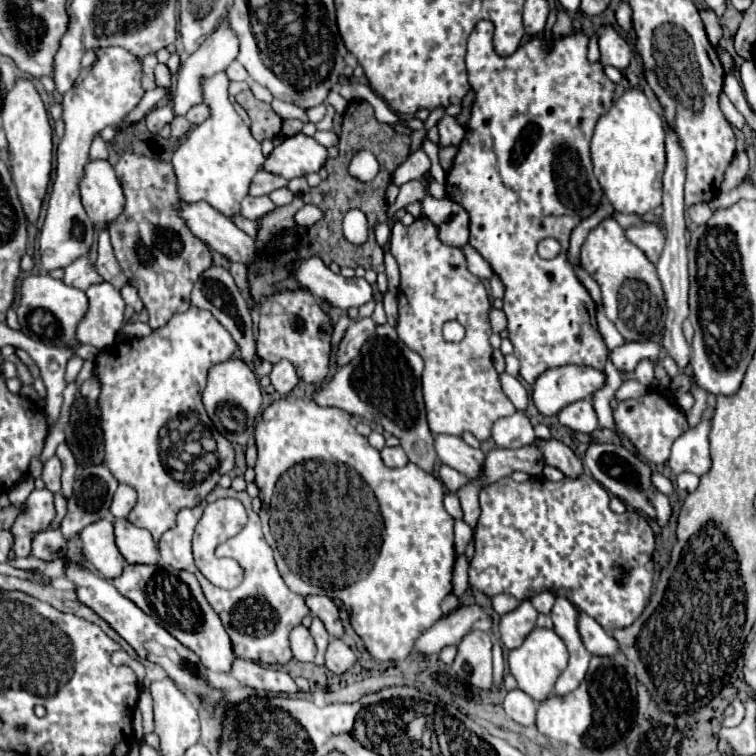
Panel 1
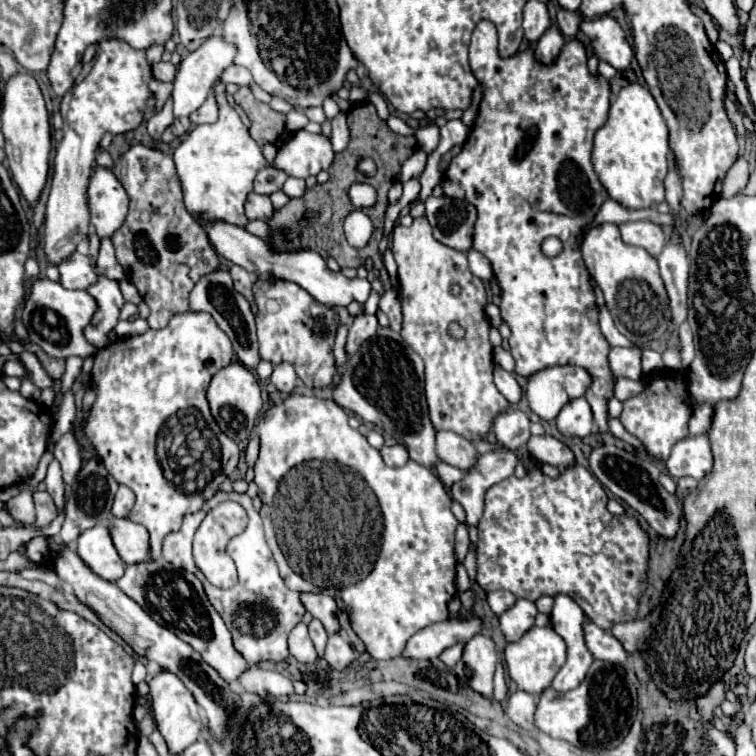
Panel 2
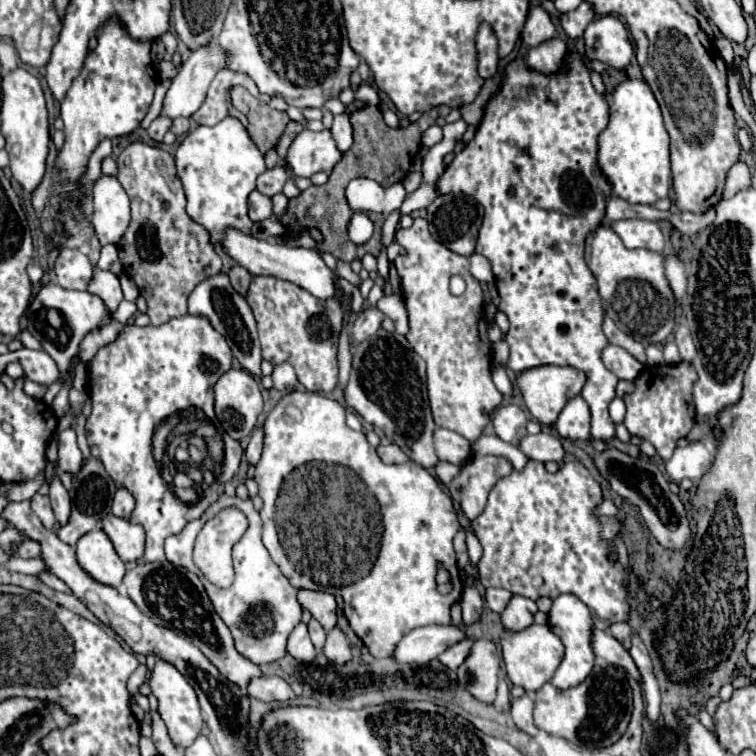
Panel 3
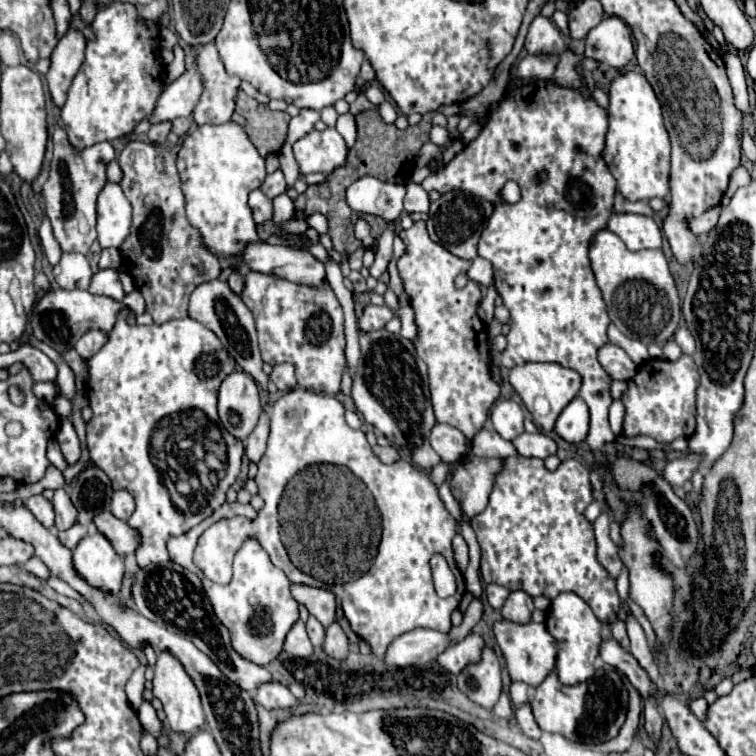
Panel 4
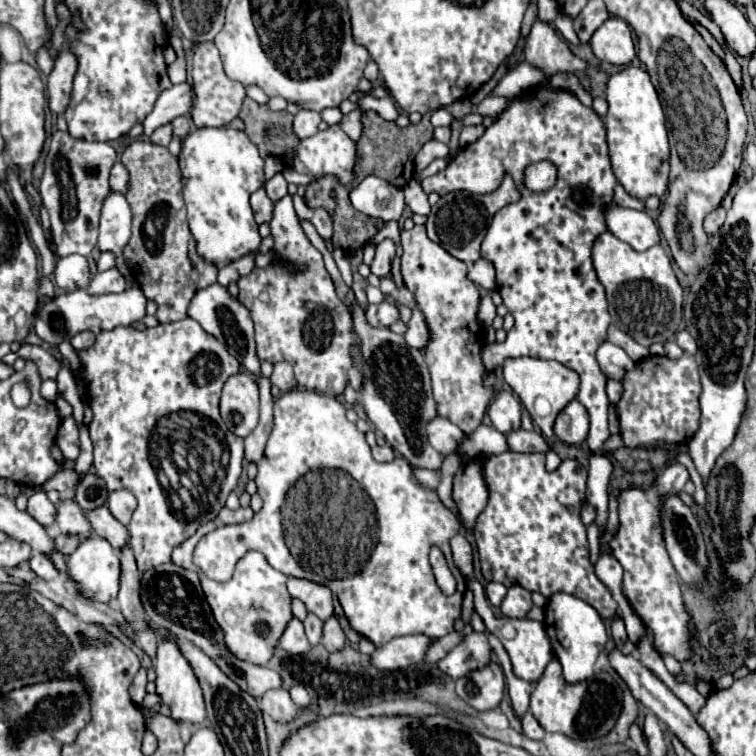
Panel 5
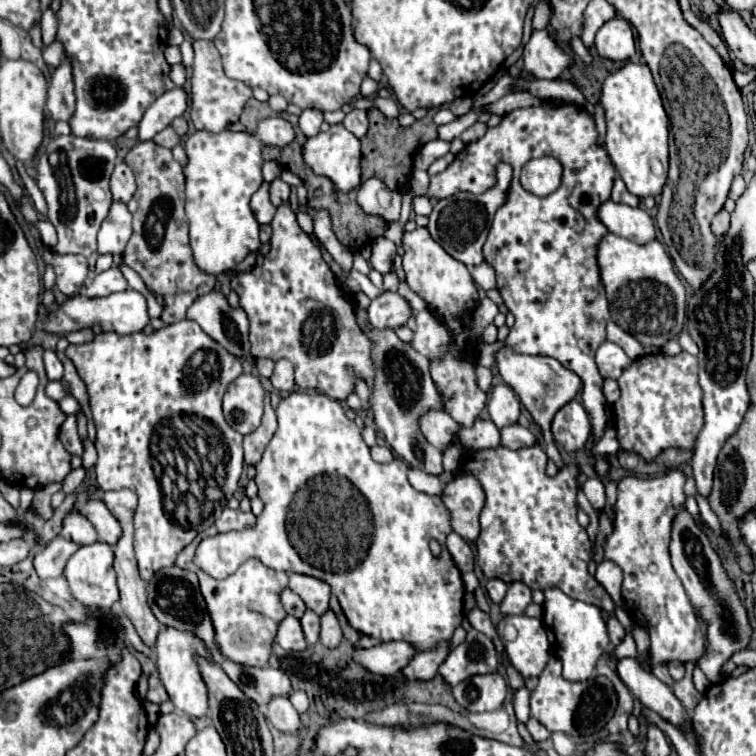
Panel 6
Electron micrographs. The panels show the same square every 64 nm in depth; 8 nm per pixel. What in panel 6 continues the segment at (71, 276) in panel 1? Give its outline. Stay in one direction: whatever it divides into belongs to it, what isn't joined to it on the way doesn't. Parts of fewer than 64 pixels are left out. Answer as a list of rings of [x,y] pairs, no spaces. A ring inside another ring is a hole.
[[[40,248],[40,254],[46,264],[52,264],[56,270],[56,286],[62,294],[72,296],[78,294],[86,276],[88,276],[88,262],[84,256],[78,254],[52,254],[48,248]]]

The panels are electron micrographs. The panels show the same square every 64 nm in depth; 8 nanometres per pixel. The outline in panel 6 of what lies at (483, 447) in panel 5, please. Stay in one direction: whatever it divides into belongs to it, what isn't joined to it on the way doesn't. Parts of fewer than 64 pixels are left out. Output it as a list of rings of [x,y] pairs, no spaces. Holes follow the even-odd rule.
[[[476,420],[472,428],[460,430],[458,440],[466,450],[488,450],[502,446],[500,432],[490,420]]]

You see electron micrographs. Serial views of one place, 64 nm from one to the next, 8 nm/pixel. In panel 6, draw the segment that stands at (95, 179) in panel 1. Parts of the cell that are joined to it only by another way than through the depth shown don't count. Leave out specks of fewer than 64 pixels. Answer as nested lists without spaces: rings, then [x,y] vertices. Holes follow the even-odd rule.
[[[114,200],[98,232],[98,254],[122,254],[132,236],[132,214],[124,202]]]

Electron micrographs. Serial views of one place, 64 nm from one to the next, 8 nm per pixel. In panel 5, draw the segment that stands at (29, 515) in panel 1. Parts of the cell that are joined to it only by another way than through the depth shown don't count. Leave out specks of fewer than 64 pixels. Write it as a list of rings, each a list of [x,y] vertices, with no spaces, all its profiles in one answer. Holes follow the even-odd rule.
[[[36,492],[28,498],[28,514],[34,516],[40,524],[50,526],[56,518],[56,506],[46,498],[44,492]]]

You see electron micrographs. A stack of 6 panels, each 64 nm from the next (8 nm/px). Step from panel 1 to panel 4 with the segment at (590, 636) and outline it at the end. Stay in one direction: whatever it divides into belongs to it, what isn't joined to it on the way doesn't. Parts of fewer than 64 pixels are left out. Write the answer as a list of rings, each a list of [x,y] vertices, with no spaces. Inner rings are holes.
[[[602,638],[602,642],[600,642],[600,658],[606,664],[622,670],[628,676],[628,680],[636,686],[636,690],[640,692],[642,698],[648,698],[650,694],[654,694],[650,678],[640,668],[636,658],[630,652],[626,652],[614,638]]]

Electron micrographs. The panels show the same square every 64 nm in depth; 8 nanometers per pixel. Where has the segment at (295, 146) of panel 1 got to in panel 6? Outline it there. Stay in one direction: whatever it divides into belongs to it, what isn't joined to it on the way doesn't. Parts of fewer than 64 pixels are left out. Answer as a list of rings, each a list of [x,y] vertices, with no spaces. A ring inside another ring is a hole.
[[[334,124],[328,132],[320,132],[308,138],[302,146],[302,158],[314,174],[328,176],[342,192],[350,192],[360,186],[360,140],[342,124]]]

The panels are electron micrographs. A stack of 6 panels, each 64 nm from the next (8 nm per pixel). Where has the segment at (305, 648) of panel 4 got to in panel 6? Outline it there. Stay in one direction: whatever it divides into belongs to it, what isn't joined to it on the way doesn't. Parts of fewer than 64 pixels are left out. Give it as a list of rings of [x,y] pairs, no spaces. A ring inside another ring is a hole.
[[[286,616],[278,628],[278,636],[276,642],[284,648],[284,650],[294,650],[300,652],[306,648],[306,640],[302,634],[302,626],[300,620],[296,620],[294,616]]]

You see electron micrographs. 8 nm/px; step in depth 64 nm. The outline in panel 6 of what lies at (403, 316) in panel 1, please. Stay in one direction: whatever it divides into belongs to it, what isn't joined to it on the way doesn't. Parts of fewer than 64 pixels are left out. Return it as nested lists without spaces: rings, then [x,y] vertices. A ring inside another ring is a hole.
[[[418,226],[414,232],[404,232],[402,246],[402,268],[406,274],[406,284],[426,302],[428,310],[446,326],[450,334],[448,352],[440,360],[430,360],[430,376],[444,402],[444,412],[448,412],[460,426],[470,428],[484,410],[488,398],[488,394],[482,392],[476,384],[476,364],[470,360],[474,350],[474,342],[470,338],[472,312],[480,302],[476,284],[472,282],[468,268],[454,260],[436,240],[432,240],[426,228]]]

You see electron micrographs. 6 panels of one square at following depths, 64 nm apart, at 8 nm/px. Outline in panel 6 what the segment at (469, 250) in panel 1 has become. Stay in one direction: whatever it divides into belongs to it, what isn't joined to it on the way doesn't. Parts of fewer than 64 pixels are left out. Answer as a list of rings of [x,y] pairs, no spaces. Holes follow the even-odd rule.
[[[482,262],[482,264],[472,268],[472,280],[484,290],[496,288],[496,274],[494,274],[494,268],[488,262]]]

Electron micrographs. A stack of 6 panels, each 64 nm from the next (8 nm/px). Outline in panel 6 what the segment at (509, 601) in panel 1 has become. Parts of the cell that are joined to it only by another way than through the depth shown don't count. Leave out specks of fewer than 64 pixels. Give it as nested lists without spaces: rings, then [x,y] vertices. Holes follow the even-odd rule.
[[[488,580],[488,584],[486,584],[486,592],[488,592],[488,596],[492,598],[492,602],[502,602],[502,598],[504,598],[504,594],[506,594],[506,584],[502,582],[502,580]]]

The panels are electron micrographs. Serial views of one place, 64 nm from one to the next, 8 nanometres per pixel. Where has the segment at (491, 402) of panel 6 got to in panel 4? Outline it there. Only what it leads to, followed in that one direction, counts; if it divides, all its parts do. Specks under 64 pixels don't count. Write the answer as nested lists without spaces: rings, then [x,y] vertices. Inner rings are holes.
[[[498,400],[490,410],[490,420],[504,440],[514,440],[524,432],[524,412],[514,400]]]

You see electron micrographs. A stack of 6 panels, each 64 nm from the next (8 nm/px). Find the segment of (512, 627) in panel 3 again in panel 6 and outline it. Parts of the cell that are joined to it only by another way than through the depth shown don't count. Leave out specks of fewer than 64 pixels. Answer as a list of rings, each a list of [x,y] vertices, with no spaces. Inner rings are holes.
[[[512,582],[508,586],[508,592],[504,596],[504,600],[500,602],[500,610],[506,616],[516,616],[516,614],[524,614],[526,606],[532,602],[532,594],[530,588],[524,586],[522,582]]]

